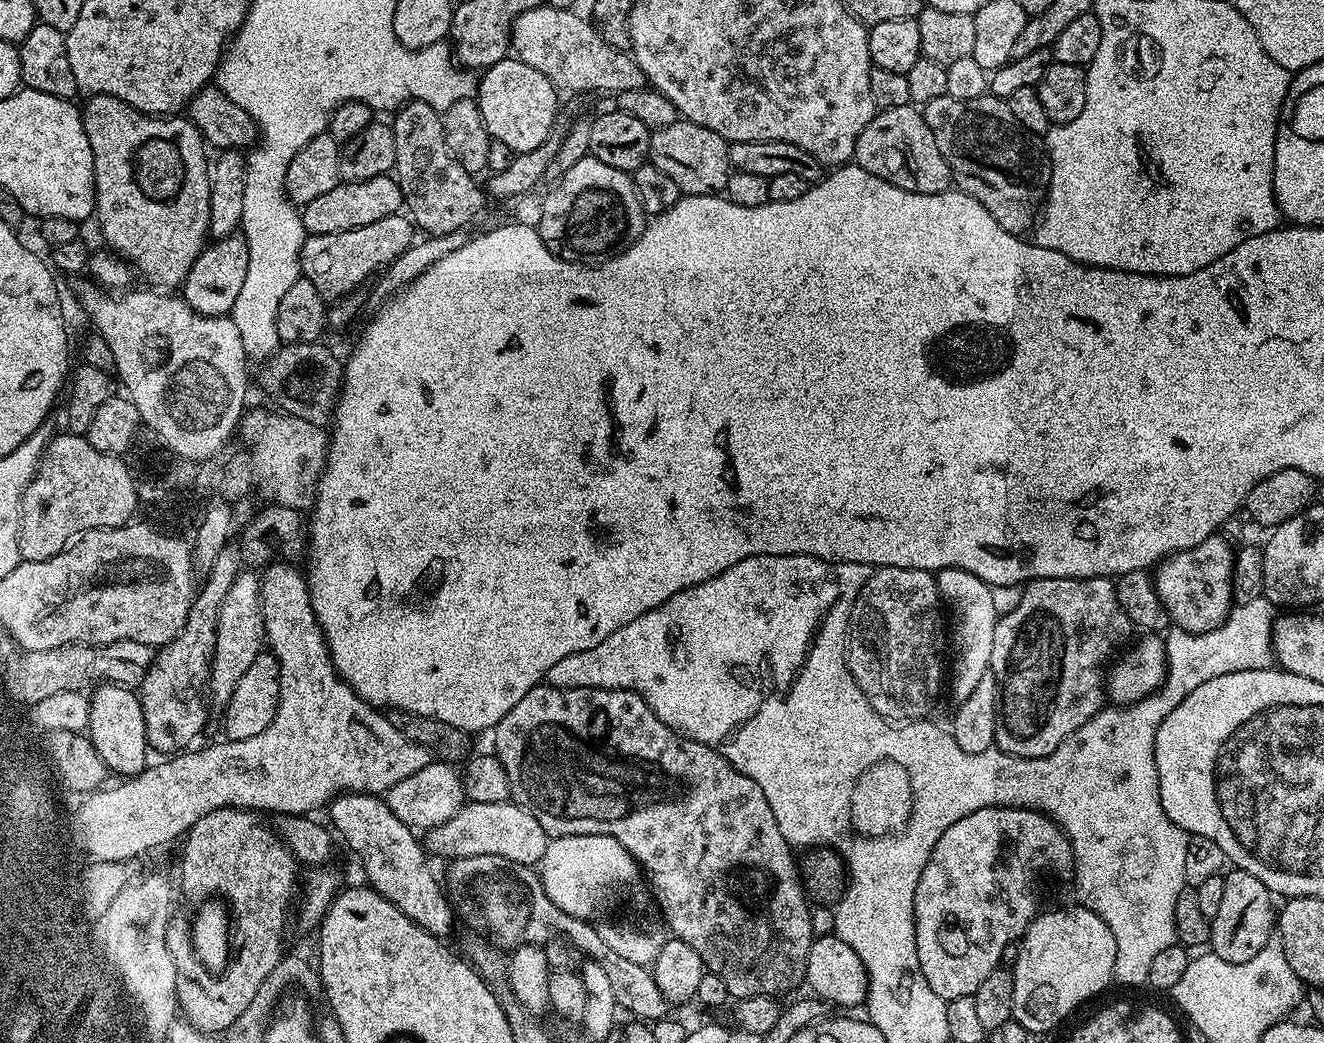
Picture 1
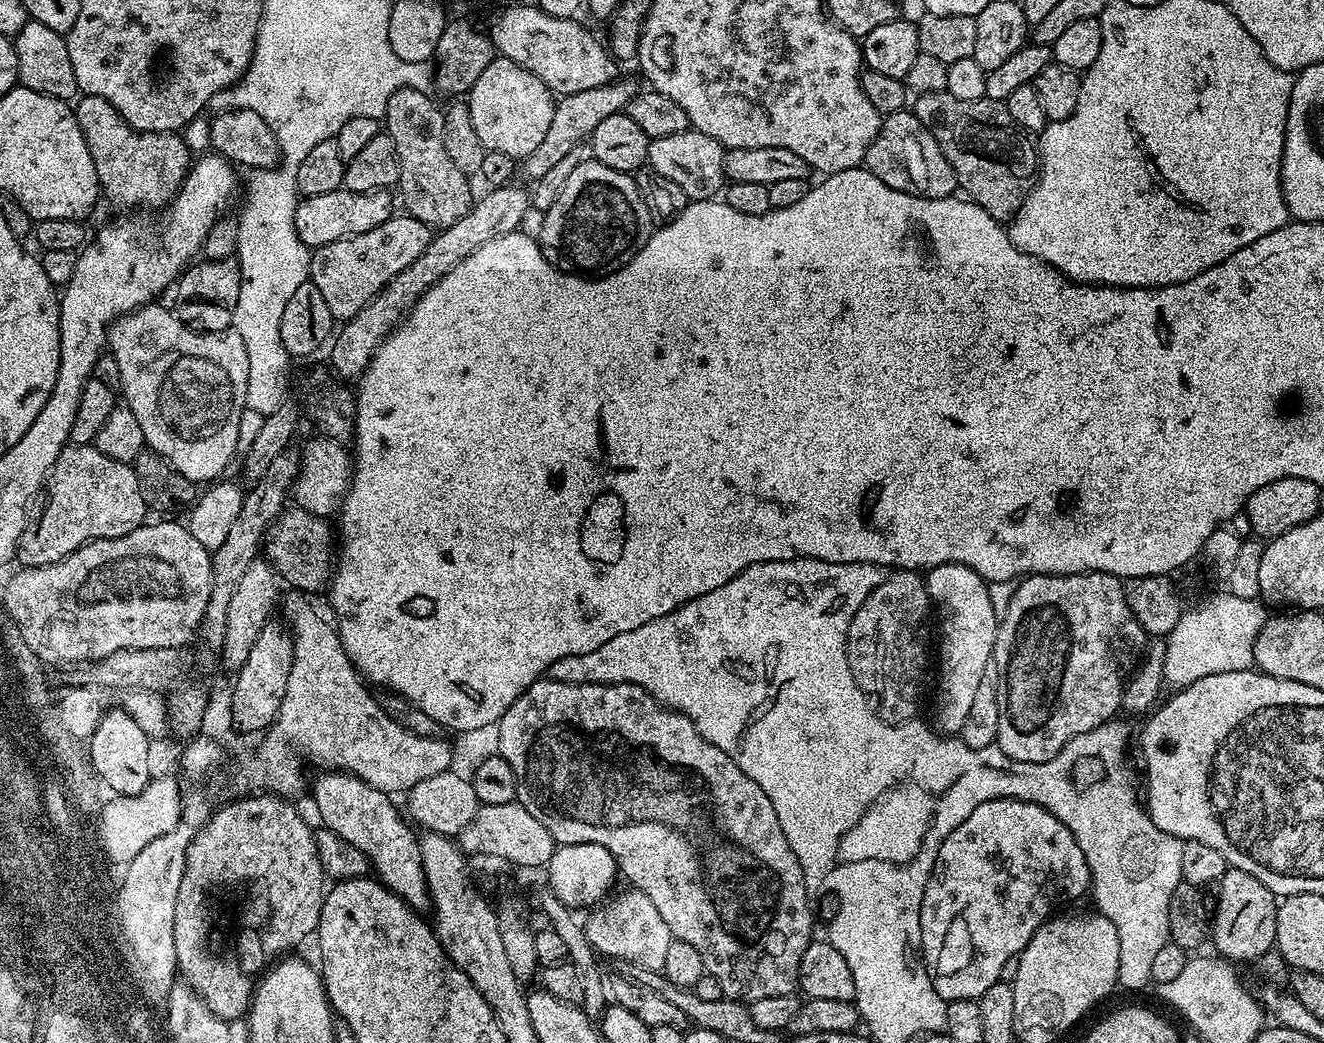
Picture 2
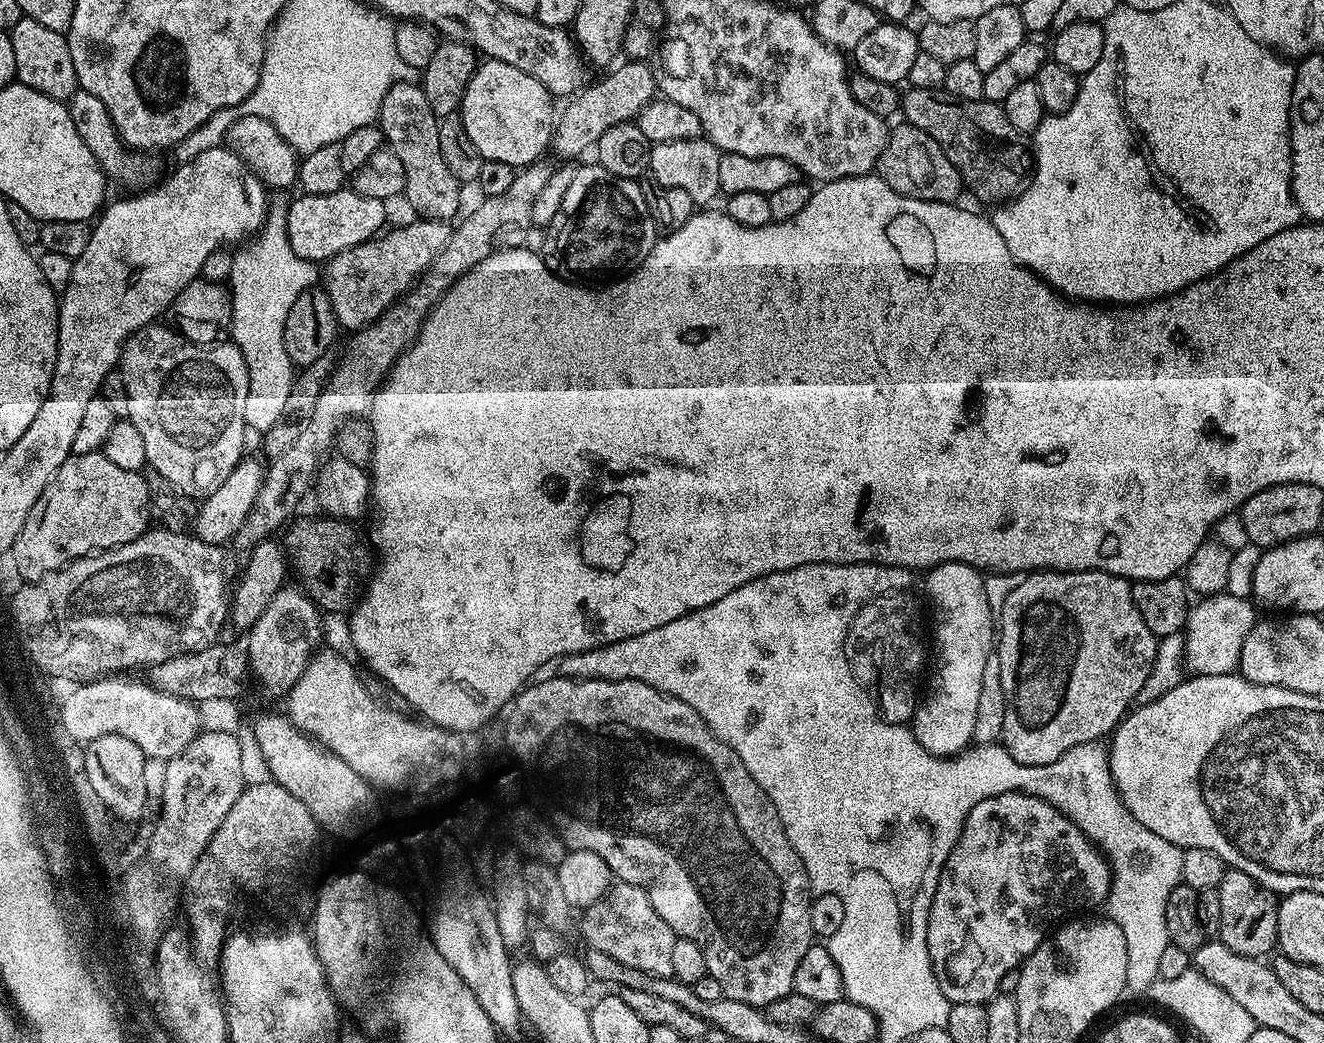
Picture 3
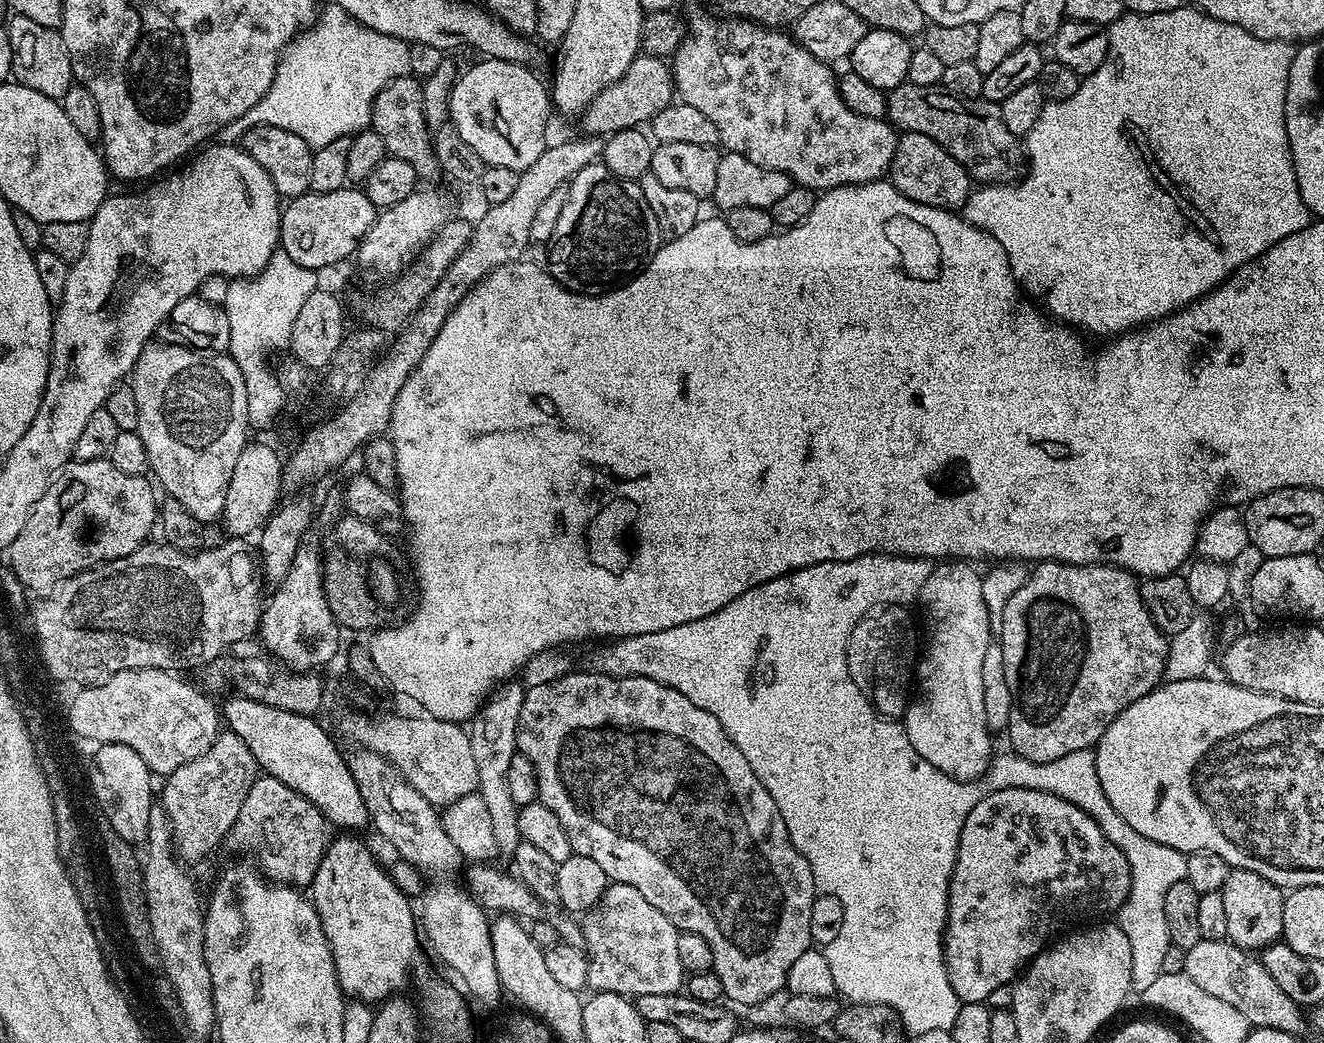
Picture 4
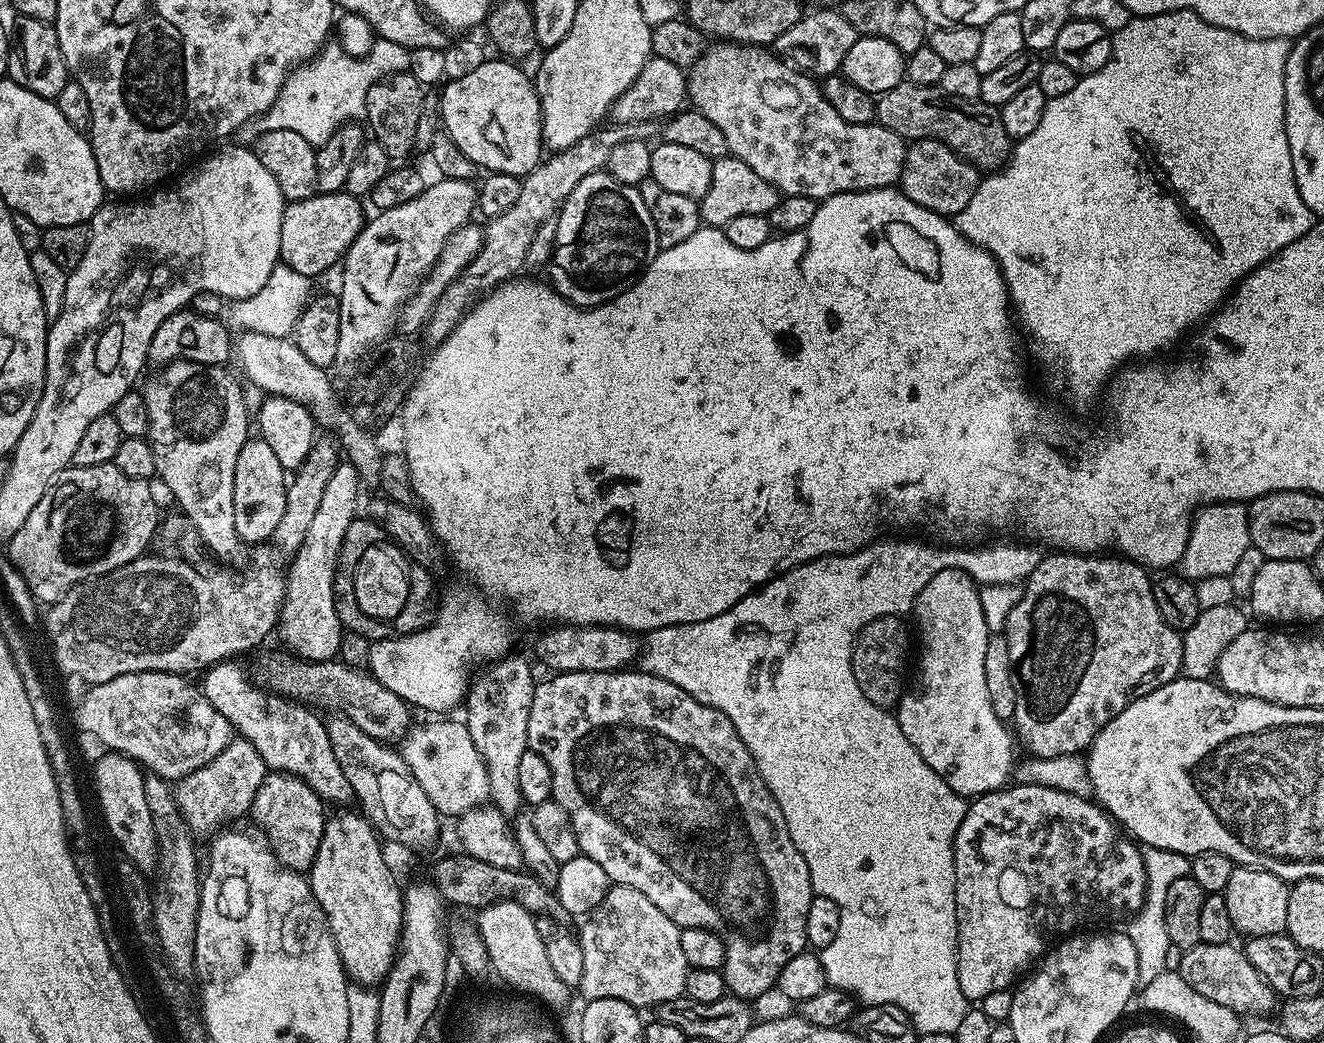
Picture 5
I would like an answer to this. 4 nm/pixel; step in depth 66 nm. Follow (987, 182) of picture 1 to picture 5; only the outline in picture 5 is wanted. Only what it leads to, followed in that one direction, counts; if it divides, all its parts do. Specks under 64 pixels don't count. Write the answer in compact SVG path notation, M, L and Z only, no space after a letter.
M907 82L894 86L894 90L886 90L875 97L875 101L875 123L898 134L906 142L941 140L962 159L981 170L999 170L1008 163L1014 142L1002 126L999 111L991 104L982 104L979 100L956 100L941 92L939 87L927 88Z

